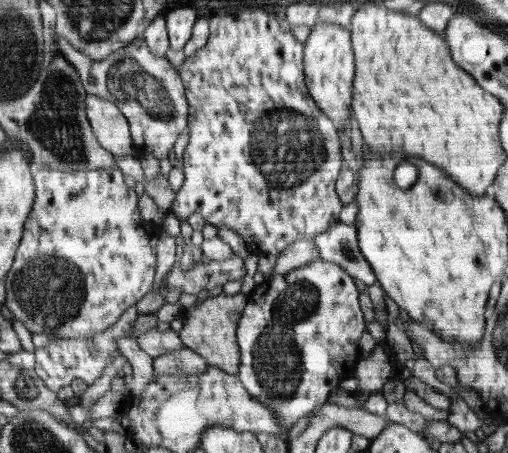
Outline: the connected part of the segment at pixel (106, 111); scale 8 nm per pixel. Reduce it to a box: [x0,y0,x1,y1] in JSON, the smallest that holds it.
[85,95,138,156]

